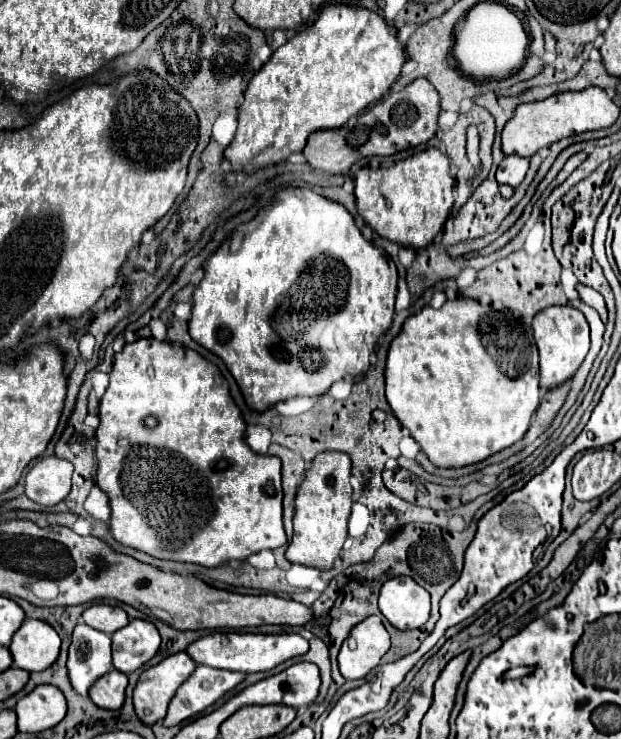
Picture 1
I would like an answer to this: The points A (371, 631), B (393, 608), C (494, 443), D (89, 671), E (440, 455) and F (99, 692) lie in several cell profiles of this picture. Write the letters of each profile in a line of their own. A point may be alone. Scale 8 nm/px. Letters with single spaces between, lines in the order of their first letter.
A
B
C E
D
F

